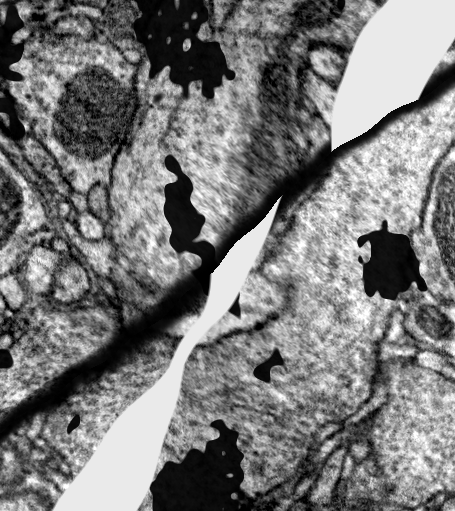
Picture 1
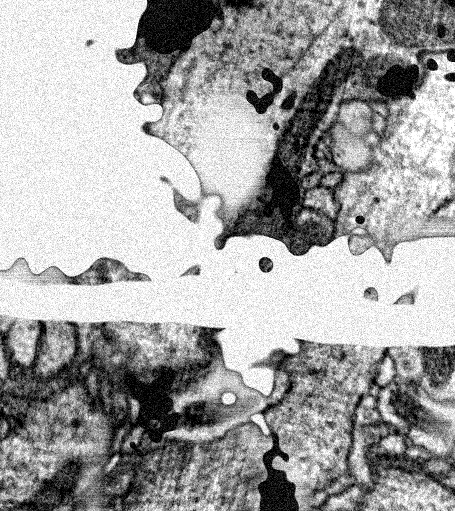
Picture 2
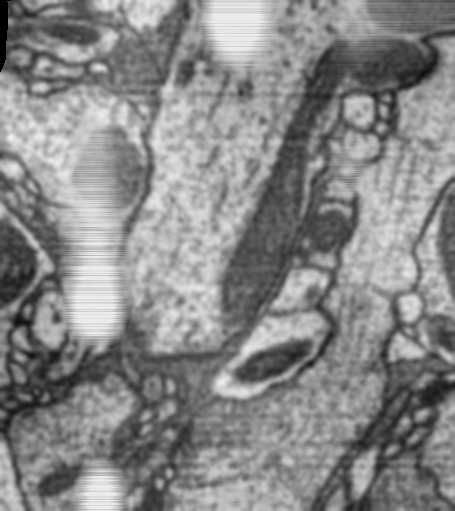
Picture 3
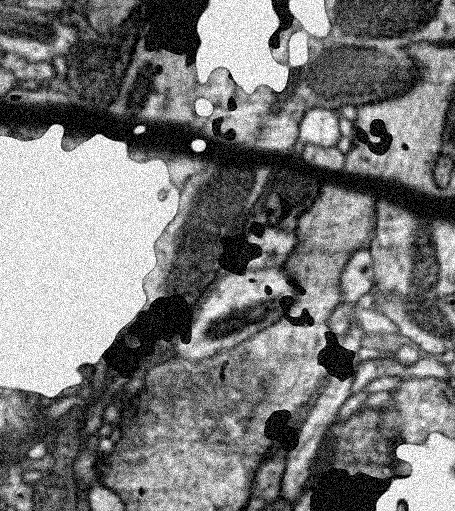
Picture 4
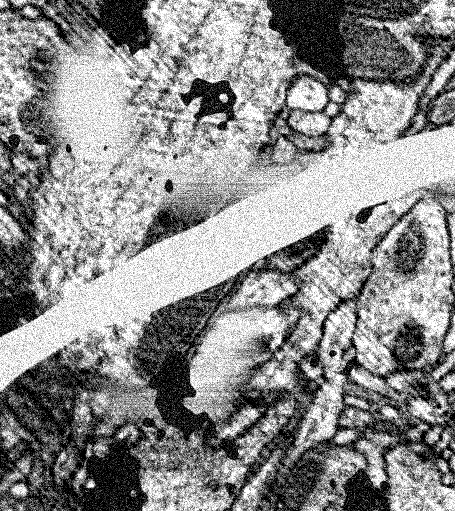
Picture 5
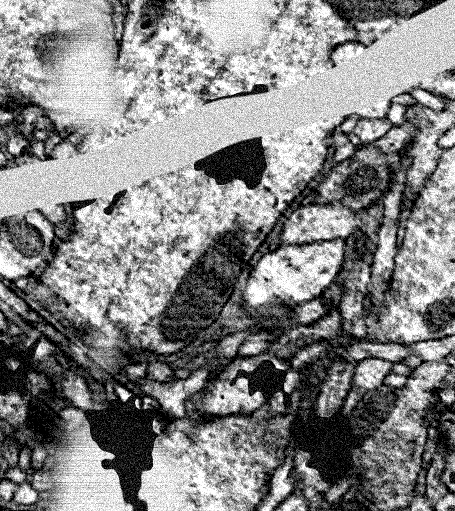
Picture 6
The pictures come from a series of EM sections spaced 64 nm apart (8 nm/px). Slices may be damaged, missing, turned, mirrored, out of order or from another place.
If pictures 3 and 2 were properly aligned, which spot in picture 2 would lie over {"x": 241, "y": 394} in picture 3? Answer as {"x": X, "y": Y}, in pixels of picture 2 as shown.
{"x": 204, "y": 432}

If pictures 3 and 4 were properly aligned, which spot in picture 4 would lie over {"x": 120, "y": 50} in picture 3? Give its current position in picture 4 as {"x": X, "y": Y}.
{"x": 81, "y": 54}

